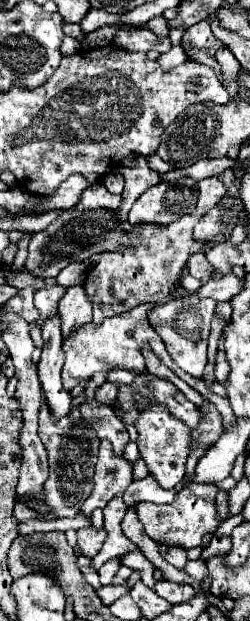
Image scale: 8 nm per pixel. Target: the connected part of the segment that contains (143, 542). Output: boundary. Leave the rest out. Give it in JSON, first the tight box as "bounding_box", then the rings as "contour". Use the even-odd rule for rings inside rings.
{"bounding_box":[122,507,200,593],"contour":[[[130,507],[130,509],[126,511],[126,515],[124,515],[122,531],[124,531],[124,535],[126,535],[126,537],[144,553],[144,557],[146,557],[156,569],[160,569],[160,571],[164,573],[166,579],[176,581],[176,583],[190,584],[194,587],[196,593],[200,591],[200,581],[193,579],[188,573],[184,573],[184,571],[178,571],[176,567],[172,567],[172,565],[160,555],[158,543],[152,541],[152,539],[146,535],[143,525],[138,521],[138,517],[136,517],[136,513],[134,513],[132,507]]]}

